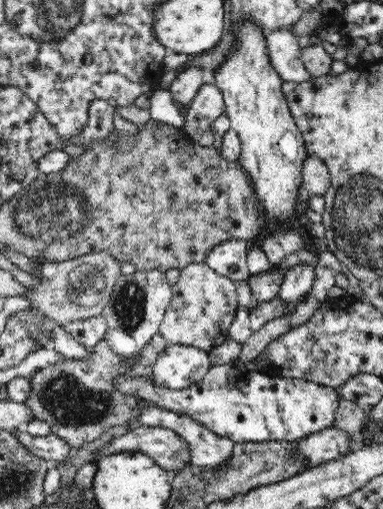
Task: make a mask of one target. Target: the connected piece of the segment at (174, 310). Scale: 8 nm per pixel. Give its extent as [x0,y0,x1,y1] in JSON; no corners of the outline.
[159,262,240,352]

